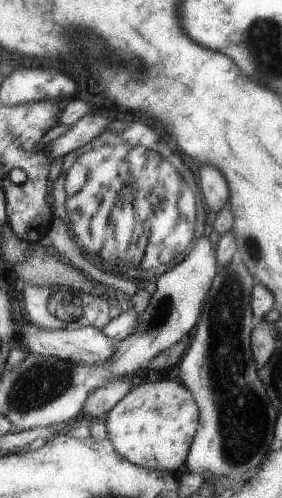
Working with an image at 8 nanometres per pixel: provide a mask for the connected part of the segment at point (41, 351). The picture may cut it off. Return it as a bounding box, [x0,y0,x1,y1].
[20,321,112,364]

